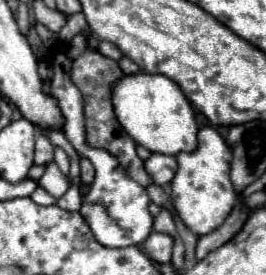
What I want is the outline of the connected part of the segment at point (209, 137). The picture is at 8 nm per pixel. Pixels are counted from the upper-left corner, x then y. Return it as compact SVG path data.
M202 127L198 133L198 149L192 153L178 153L176 159L178 159L178 171L172 179L172 205L174 205L176 213L180 215L180 219L184 221L184 225L192 233L196 233L198 237L208 235L226 221L226 217L230 215L234 201L236 201L236 191L230 183L230 149L226 147L226 141L218 135L216 129Z

